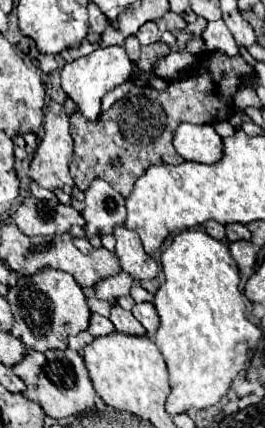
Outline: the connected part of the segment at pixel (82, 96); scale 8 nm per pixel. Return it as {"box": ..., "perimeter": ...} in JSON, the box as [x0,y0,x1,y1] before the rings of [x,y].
{"box":[60,45,134,121],"perimeter":[[[110,45],[110,47],[96,47],[96,51],[92,51],[90,55],[86,57],[80,57],[76,61],[70,61],[62,67],[62,73],[60,73],[60,79],[62,79],[62,89],[64,93],[76,103],[78,111],[90,119],[90,121],[96,121],[98,115],[100,115],[100,99],[112,91],[114,87],[126,83],[130,77],[132,77],[132,71],[134,71],[134,65],[132,61],[128,59],[126,51],[118,45]]]}

